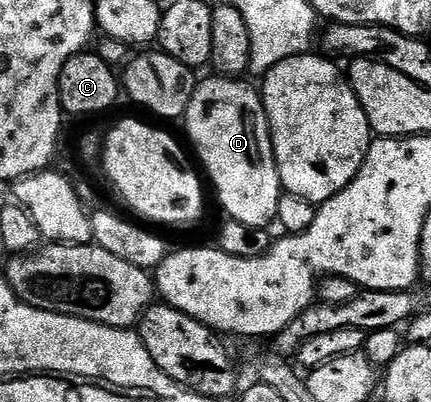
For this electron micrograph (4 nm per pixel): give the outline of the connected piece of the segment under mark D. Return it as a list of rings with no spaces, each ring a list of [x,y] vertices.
[[[214,78],[215,80],[207,80],[204,82],[196,83],[195,85],[195,93],[193,94],[193,98],[189,102],[189,106],[187,107],[187,115],[185,117],[185,123],[187,123],[187,136],[189,139],[192,140],[193,143],[195,143],[195,152],[197,155],[199,155],[199,160],[201,163],[203,163],[202,171],[205,173],[207,171],[206,179],[209,181],[211,179],[211,184],[213,187],[215,187],[215,192],[217,195],[219,195],[219,204],[221,207],[224,208],[225,211],[227,211],[226,215],[230,217],[232,220],[236,220],[237,222],[245,222],[245,226],[253,226],[254,228],[267,228],[268,226],[274,225],[276,223],[277,217],[279,215],[279,198],[281,195],[281,185],[279,182],[279,171],[277,170],[277,162],[275,161],[275,151],[273,150],[273,146],[271,145],[271,127],[267,124],[267,112],[263,109],[263,98],[262,95],[258,91],[255,92],[253,89],[250,88],[247,84],[242,84],[244,81],[239,78]]]

